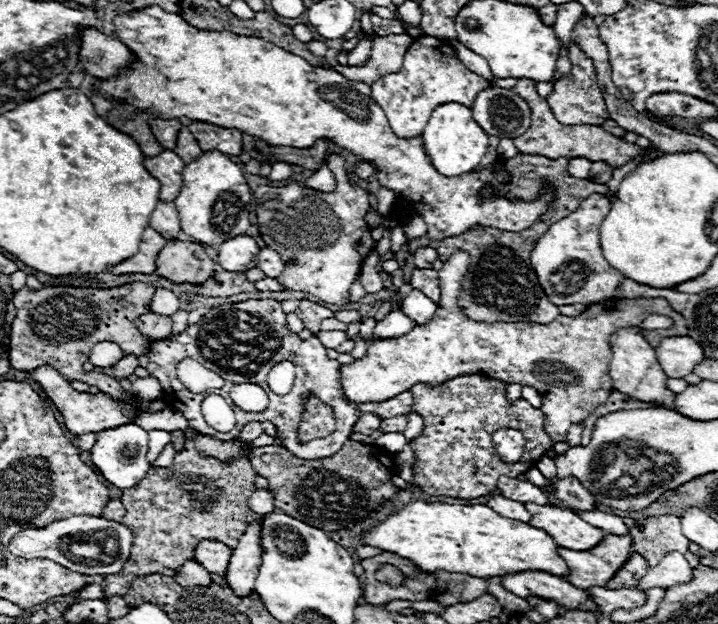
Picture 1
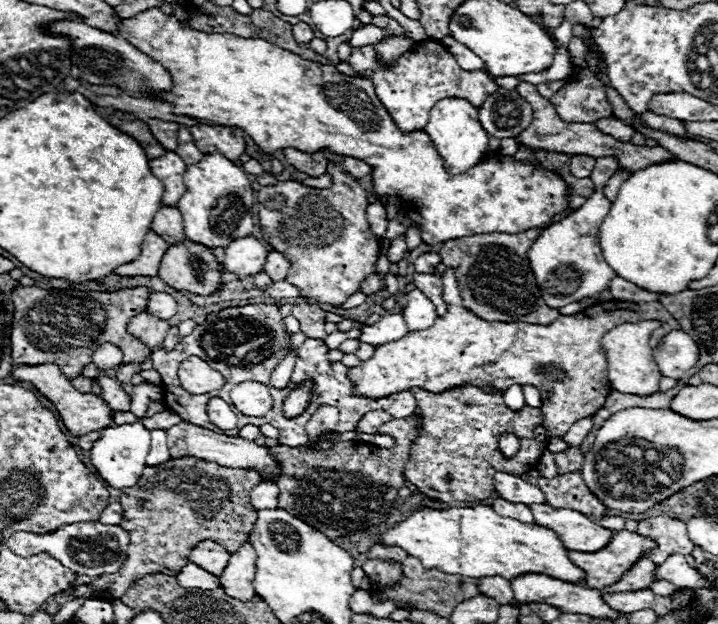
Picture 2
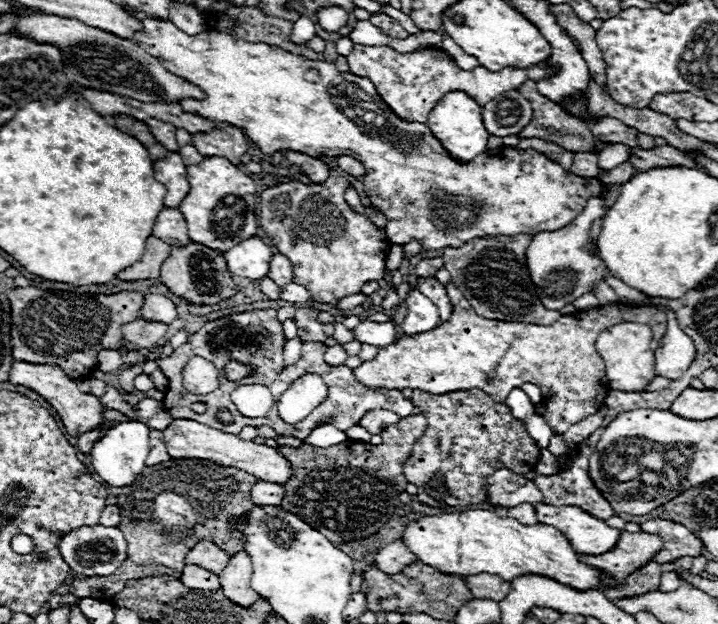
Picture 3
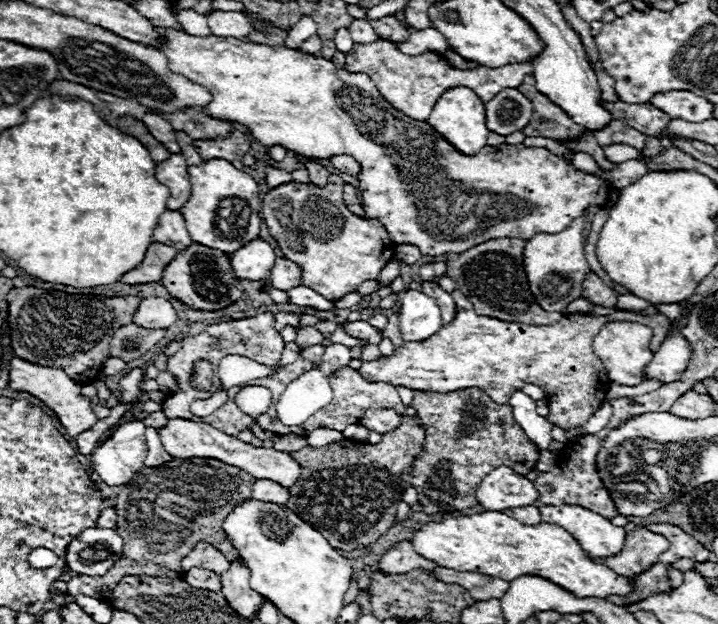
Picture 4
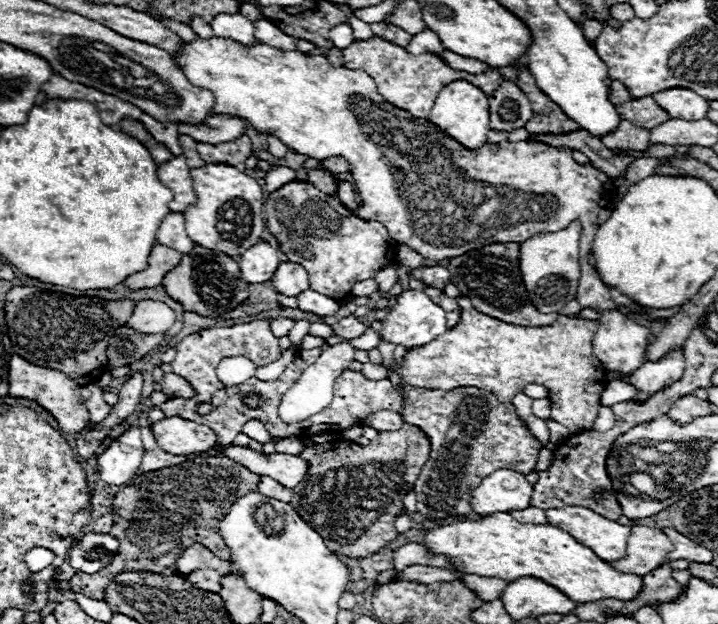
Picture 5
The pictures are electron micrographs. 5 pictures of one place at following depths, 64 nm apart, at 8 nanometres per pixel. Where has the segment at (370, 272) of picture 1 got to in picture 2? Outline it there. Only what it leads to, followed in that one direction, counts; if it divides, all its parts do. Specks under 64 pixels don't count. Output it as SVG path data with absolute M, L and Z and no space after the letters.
M380 274L366 278L364 284L362 284L362 292L364 292L364 294L374 294L374 292L378 292L378 290L382 290L382 288L384 288L384 284L382 284L382 276L380 276Z

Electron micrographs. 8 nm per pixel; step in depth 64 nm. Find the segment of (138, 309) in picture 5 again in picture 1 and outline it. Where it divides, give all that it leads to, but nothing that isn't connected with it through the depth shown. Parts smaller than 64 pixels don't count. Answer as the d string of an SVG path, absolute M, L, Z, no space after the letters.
M158 288L158 290L154 292L150 312L162 314L162 316L172 316L174 312L178 312L178 306L180 306L180 302L178 302L178 298L176 298L174 292L164 290L164 288Z

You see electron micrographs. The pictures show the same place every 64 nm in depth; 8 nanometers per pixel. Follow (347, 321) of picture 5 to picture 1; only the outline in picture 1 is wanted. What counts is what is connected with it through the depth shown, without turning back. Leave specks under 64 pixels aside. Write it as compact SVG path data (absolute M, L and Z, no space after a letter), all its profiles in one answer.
M392 310L386 318L382 318L376 324L370 340L372 338L398 338L398 336L410 332L412 328L414 328L414 322L406 314L402 314L400 310Z

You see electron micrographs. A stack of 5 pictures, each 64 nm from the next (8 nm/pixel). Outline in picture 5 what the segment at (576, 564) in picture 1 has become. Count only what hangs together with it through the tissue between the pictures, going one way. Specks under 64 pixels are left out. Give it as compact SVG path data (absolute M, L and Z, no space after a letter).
M634 526L628 538L628 556L624 560L610 562L616 570L628 574L648 574L650 570L666 562L666 554L672 550L670 538L660 528Z

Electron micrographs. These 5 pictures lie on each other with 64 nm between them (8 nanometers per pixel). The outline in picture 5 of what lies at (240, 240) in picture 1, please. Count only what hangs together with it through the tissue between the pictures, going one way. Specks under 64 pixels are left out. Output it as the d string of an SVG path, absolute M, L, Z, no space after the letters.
M258 242L236 260L240 264L242 278L246 278L246 282L250 284L262 284L262 282L272 280L280 264L278 250L272 248L268 242Z

